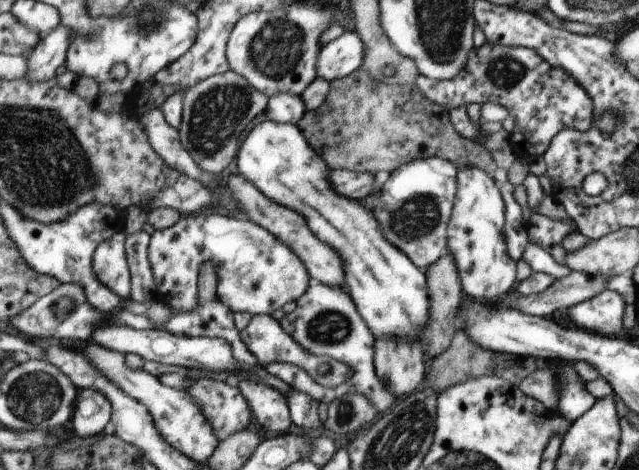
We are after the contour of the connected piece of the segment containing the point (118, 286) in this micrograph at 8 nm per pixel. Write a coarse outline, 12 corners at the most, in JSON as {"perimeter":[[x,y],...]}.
{"perimeter":[[122,231],[97,247],[97,280],[114,295],[132,295]]}

